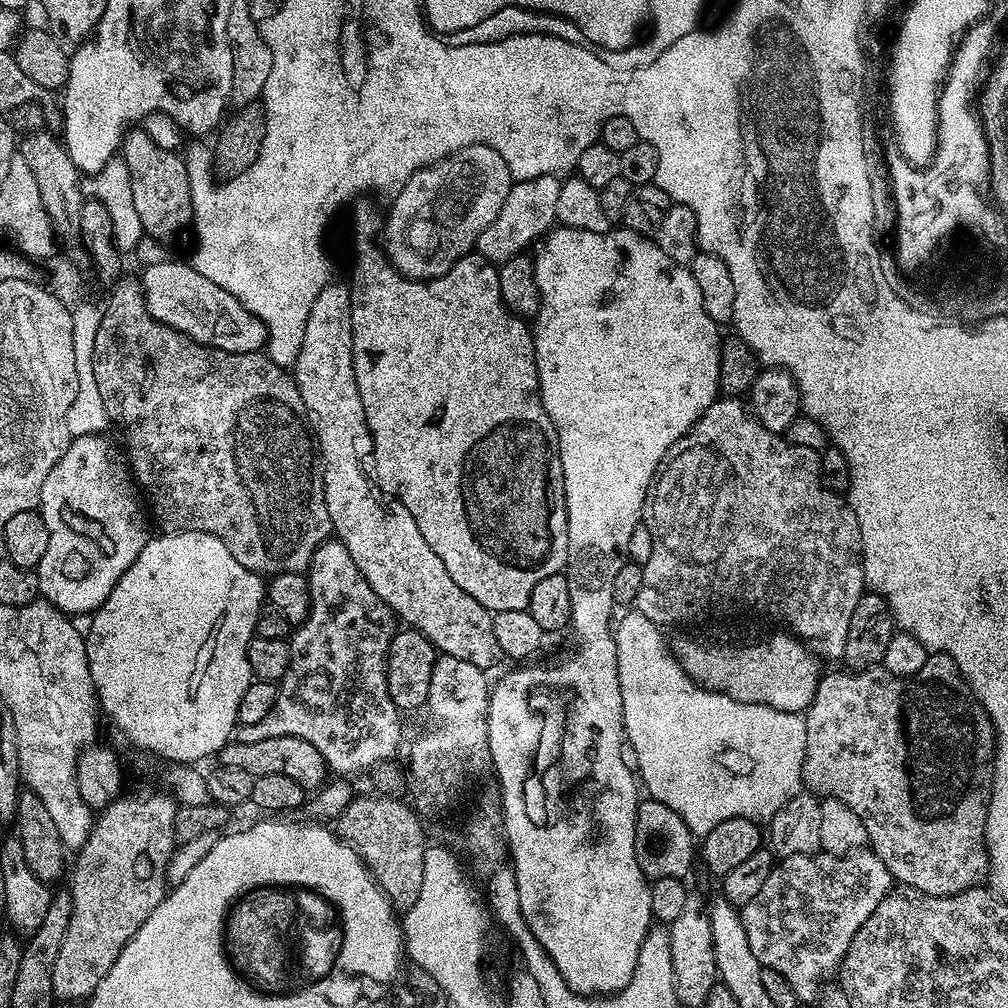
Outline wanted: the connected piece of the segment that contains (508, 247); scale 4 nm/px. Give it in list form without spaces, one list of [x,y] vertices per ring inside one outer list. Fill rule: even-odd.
[[[539,176],[529,180],[517,180],[512,185],[510,194],[506,194],[506,202],[502,202],[502,210],[498,210],[498,218],[482,230],[482,234],[476,239],[475,251],[482,258],[486,258],[497,266],[506,263],[510,258],[519,256],[529,251],[528,247],[535,245],[557,223],[556,211],[558,210],[558,190],[561,181],[555,176]]]

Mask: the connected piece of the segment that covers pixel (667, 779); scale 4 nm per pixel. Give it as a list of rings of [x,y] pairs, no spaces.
[[[628,610],[624,617],[617,619],[614,624],[614,635],[616,637],[616,653],[618,654],[618,682],[622,690],[622,714],[624,715],[624,734],[626,741],[634,746],[638,754],[639,783],[642,785],[651,799],[662,802],[662,806],[670,806],[682,822],[691,830],[693,837],[703,838],[718,826],[718,822],[726,822],[726,818],[750,818],[757,822],[768,822],[790,798],[801,795],[802,781],[804,779],[804,751],[806,750],[806,722],[804,716],[798,712],[787,712],[786,710],[774,710],[765,704],[747,704],[738,702],[721,692],[712,692],[704,685],[691,680],[684,672],[684,667],[676,661],[675,655],[670,651],[670,644],[664,641],[661,625],[650,622],[646,614],[635,610]]]

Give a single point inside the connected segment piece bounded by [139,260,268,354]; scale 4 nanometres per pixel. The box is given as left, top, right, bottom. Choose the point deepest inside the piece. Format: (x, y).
(175, 294)

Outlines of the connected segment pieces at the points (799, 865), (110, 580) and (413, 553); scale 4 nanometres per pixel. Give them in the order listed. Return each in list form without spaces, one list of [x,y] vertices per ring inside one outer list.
[[[823,850],[814,856],[786,856],[772,867],[770,878],[766,878],[766,882],[758,890],[758,895],[755,898],[750,898],[750,902],[746,902],[743,908],[739,909],[740,921],[746,930],[746,939],[750,942],[750,950],[754,950],[754,958],[758,958],[760,967],[778,970],[778,974],[782,974],[782,978],[786,978],[786,982],[790,982],[790,990],[794,990],[797,1001],[804,1005],[810,1003],[811,1000],[813,1003],[819,997],[820,989],[824,987],[825,983],[831,981],[839,973],[840,963],[846,950],[850,948],[850,942],[854,940],[854,934],[858,934],[858,930],[862,928],[866,918],[870,918],[870,914],[874,914],[874,910],[878,910],[882,898],[886,898],[893,887],[894,881],[890,870],[886,870],[884,863],[871,850],[848,852],[845,856],[831,856],[829,852]]]
[[[104,434],[75,437],[48,475],[50,496],[51,492],[53,496],[50,515],[52,533],[50,546],[46,546],[46,554],[42,554],[42,562],[34,571],[40,577],[40,596],[65,614],[91,614],[100,608],[102,602],[106,602],[110,590],[114,590],[118,578],[130,570],[134,558],[142,554],[150,539],[148,524],[140,509],[141,497],[130,475],[129,465],[122,459],[121,453],[119,456],[112,449],[106,437]]]
[[[329,281],[314,300],[306,334],[302,334],[302,350],[296,355],[294,379],[314,433],[335,539],[344,543],[374,594],[391,606],[407,627],[417,628],[443,655],[491,669],[491,664],[502,656],[498,638],[492,633],[493,613],[485,612],[446,574],[442,558],[430,550],[418,522],[410,518],[410,510],[385,496],[370,475],[372,435],[354,378],[352,294],[345,281]]]

